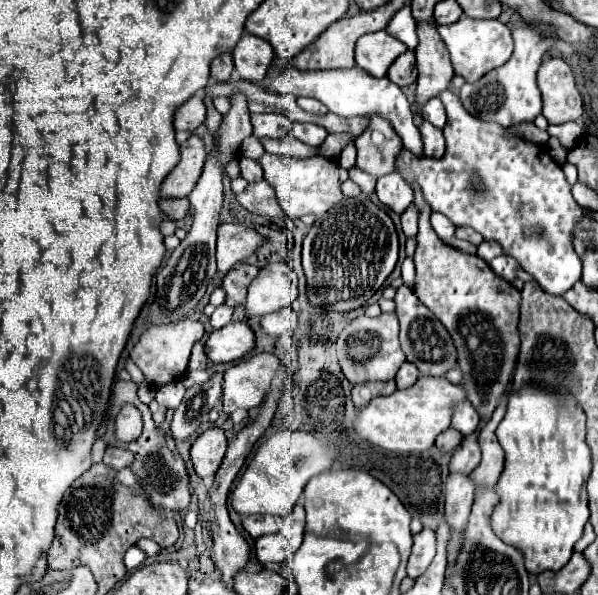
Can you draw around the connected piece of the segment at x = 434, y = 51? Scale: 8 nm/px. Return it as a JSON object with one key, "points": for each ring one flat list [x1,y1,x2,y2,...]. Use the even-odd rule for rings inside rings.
{"points":[[418,23,418,47,416,47,416,61,418,61,418,87,416,87,416,101,418,101,418,115,420,107,426,99,438,95,440,91,450,87,454,77,452,63,448,49,438,35,436,23]]}

